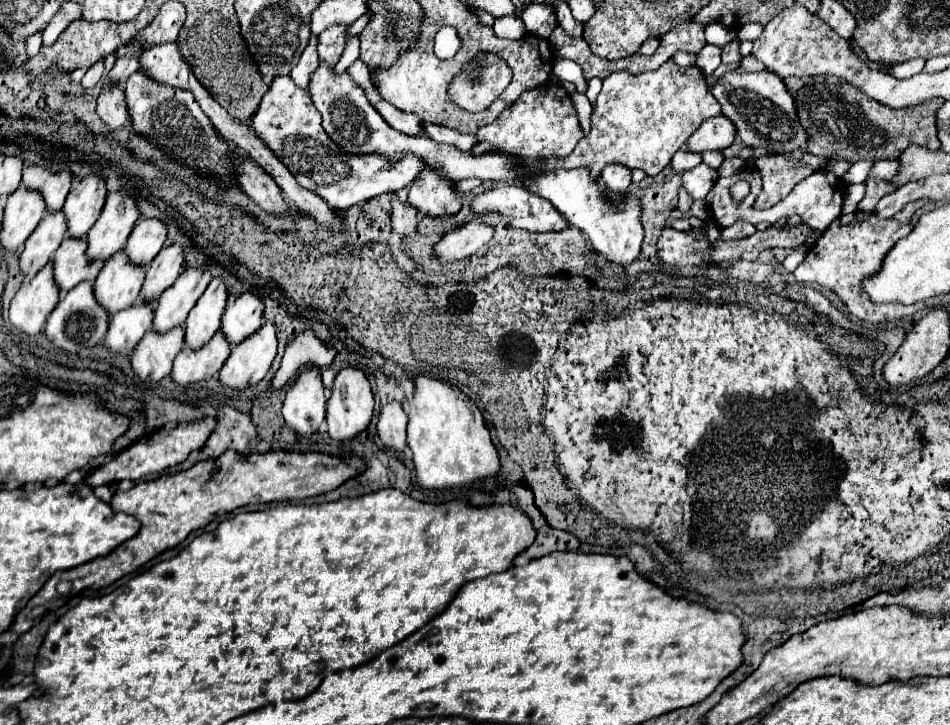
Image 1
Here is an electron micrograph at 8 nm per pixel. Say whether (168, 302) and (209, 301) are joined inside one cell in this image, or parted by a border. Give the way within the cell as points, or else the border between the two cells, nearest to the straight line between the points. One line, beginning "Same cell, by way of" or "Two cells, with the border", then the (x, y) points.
Two cells, with the border (184, 326), (190, 310), (194, 308), (200, 296), (204, 294), (212, 278)

